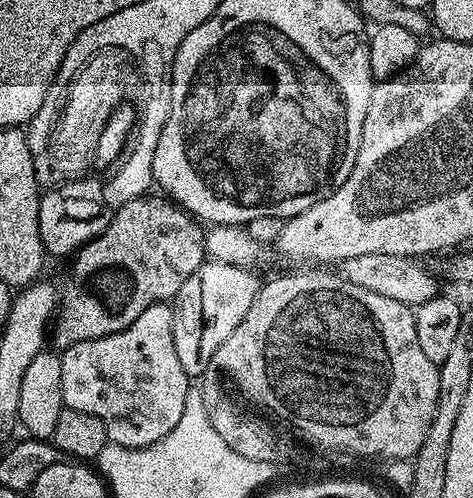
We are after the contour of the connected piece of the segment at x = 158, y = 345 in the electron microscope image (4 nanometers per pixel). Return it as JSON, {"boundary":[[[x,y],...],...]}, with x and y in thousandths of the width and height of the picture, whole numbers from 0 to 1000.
{"boundary":[[[355,608],[330,610],[268,663],[226,671],[184,687],[135,701],[127,709],[133,735],[133,807],[150,823],[175,823],[175,831],[201,831],[226,863],[237,890],[262,900],[309,900],[336,880],[362,871],[387,839],[387,819],[395,815],[395,791],[404,777],[404,757],[378,729],[378,709],[370,705],[370,671],[366,669],[366,622]]]}

